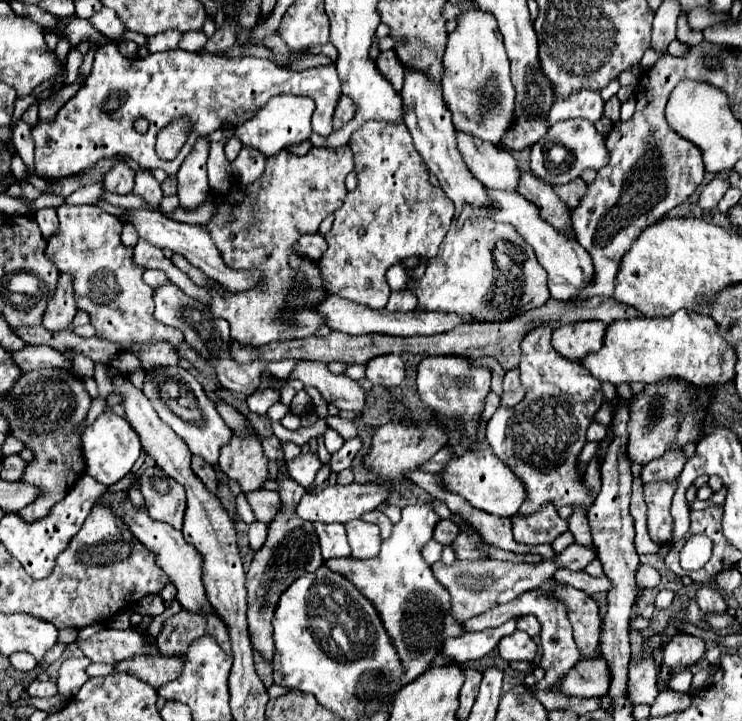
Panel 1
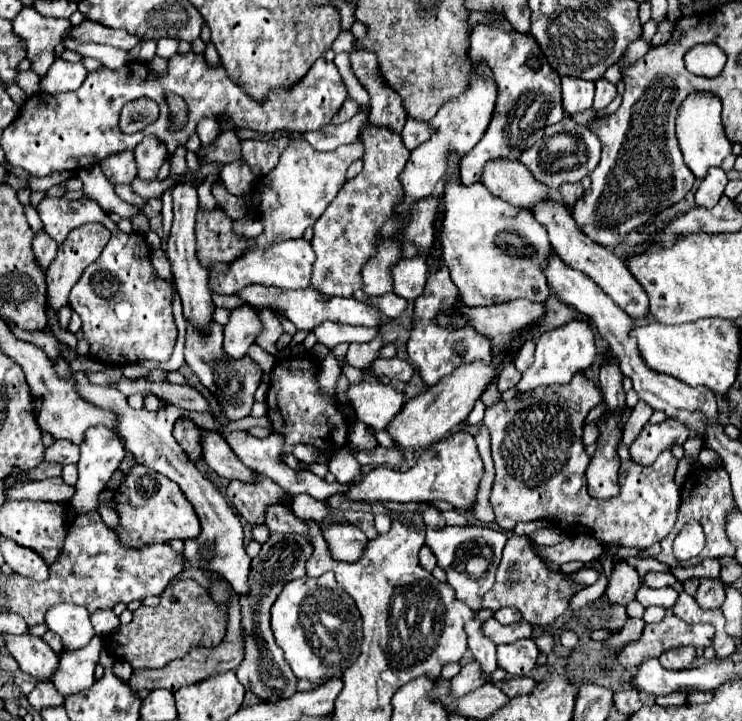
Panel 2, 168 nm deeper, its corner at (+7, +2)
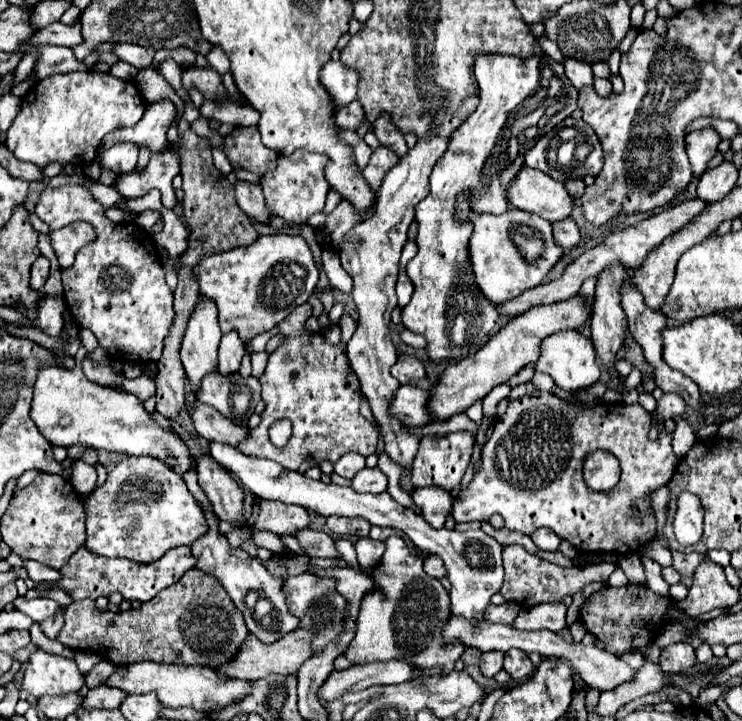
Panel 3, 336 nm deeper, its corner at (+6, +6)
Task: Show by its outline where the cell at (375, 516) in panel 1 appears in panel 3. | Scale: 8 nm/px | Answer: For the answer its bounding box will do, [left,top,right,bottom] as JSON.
[327,516,371,536]

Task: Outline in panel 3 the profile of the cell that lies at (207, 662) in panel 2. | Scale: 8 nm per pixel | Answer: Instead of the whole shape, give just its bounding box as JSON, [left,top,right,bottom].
[213,628,311,680]

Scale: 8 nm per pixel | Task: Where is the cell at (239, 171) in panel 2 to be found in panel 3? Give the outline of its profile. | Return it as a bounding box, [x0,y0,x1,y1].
[235,180,271,224]

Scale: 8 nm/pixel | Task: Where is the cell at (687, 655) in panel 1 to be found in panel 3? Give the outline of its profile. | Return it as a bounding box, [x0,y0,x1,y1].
[659,642,695,672]

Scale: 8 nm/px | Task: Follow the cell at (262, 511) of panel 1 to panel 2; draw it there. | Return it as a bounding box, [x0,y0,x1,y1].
[266,504,312,542]

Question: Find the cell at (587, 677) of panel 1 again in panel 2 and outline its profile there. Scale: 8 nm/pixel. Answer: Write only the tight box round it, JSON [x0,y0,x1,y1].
[616,608,714,670]

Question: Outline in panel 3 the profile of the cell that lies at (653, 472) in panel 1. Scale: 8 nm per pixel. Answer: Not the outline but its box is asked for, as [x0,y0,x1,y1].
[657,394,685,424]

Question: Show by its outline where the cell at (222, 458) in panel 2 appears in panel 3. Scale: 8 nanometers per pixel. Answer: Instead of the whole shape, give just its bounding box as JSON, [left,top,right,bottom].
[211,442,503,624]

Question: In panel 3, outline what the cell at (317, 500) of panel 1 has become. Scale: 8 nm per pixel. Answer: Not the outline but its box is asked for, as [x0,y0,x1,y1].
[411,432,475,492]

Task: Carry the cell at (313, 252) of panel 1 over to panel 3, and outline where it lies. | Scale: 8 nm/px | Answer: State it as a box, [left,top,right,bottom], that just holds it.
[195,234,319,342]

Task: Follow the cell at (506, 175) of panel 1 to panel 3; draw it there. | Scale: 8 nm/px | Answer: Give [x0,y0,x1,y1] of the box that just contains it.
[507,166,573,222]

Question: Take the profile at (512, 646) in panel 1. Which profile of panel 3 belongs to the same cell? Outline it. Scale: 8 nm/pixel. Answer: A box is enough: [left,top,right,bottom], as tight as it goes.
[503,648,535,680]

